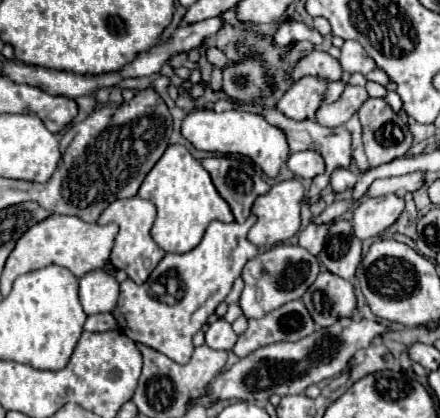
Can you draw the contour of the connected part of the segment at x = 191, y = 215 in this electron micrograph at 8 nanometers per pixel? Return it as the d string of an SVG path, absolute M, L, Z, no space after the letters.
M170 144L166 148L164 156L144 178L138 196L152 200L158 208L158 218L152 228L152 238L164 252L176 252L176 254L190 252L194 246L198 246L206 226L212 220L234 222L234 214L228 202L218 194L216 186L210 180L210 174L182 144Z

